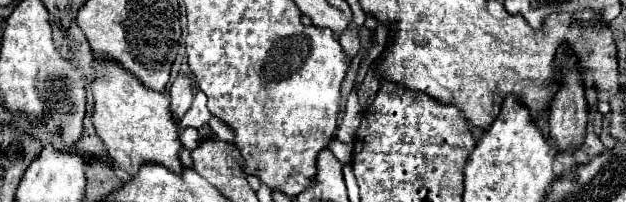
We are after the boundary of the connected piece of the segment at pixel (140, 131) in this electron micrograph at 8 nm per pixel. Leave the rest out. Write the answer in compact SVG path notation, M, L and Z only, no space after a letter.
M94 58L94 80L92 80L92 96L94 96L94 114L92 124L106 144L108 156L112 162L126 170L130 176L138 172L138 168L146 162L158 162L174 174L182 172L178 150L178 126L172 120L172 114L168 110L170 98L168 94L158 94L156 90L146 90L134 74L126 74L126 70L114 66L114 62L98 62Z

